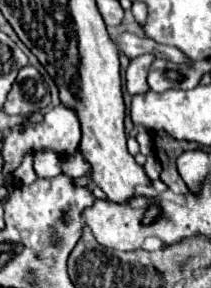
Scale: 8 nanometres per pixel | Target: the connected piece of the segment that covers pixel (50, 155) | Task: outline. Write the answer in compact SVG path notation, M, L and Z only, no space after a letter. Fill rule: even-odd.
M37 152L35 172L39 178L51 178L61 174L61 158L55 152Z

